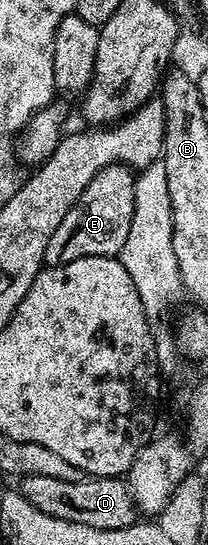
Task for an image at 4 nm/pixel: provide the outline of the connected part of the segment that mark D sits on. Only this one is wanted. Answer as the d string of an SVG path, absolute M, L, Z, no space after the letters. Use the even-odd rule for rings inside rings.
M24 475L21 483L23 483L21 494L29 501L29 505L37 505L41 513L49 513L49 517L61 517L61 521L73 521L77 525L89 525L93 529L125 529L132 527L137 521L137 508L131 496L131 490L119 477L113 479L87 477L82 483L74 483L73 481L57 481L57 477Z

